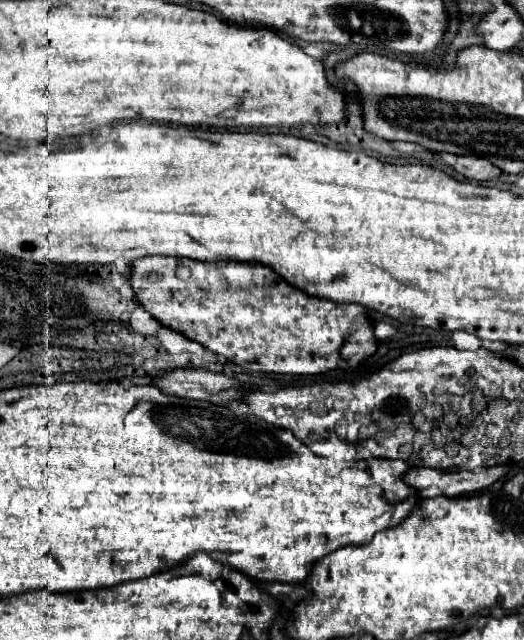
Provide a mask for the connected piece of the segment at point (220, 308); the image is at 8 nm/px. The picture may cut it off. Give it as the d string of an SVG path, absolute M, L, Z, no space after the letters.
M143 257L131 263L131 287L139 305L149 311L163 327L185 335L191 341L201 343L213 353L227 357L231 363L247 367L249 363L261 367L247 367L265 373L293 373L293 375L317 375L329 369L357 367L363 359L377 351L377 339L371 319L365 307L329 303L329 299L311 297L278 276L271 267L261 263L237 263L237 261L213 261L197 263L191 259L173 257Z

